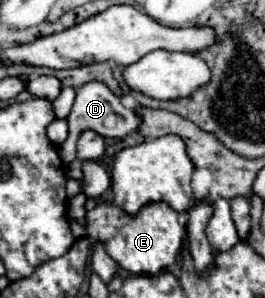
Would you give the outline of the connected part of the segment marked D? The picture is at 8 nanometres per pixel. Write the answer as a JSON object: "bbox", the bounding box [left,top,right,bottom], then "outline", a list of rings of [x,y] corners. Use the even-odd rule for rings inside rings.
{"bbox":[59,82,141,164],"outline":[[[87,82],[85,86],[79,86],[77,88],[77,94],[75,94],[75,102],[73,102],[73,108],[67,116],[67,122],[69,122],[69,136],[67,140],[59,146],[59,156],[65,164],[71,164],[75,160],[75,146],[77,146],[77,140],[83,132],[87,130],[93,130],[97,132],[99,136],[105,136],[105,138],[123,138],[127,134],[133,134],[141,122],[141,118],[137,116],[135,110],[127,110],[121,100],[101,82]]]}

